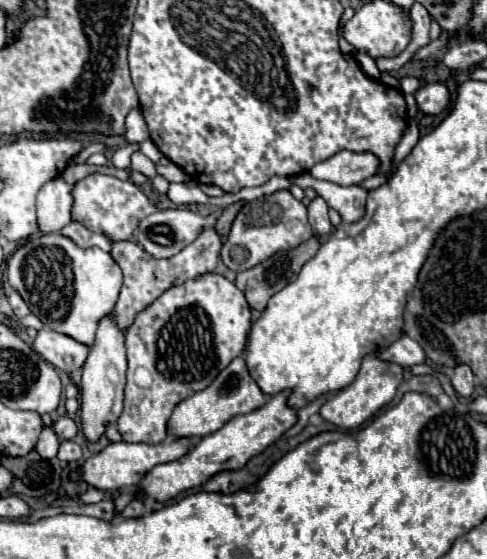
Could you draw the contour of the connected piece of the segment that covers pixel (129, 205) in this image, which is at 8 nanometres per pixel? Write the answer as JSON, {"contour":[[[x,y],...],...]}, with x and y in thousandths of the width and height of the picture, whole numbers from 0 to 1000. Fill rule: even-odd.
{"contour":[[[185,311],[172,322],[156,326],[152,336],[152,376],[148,376],[148,390],[164,394],[181,411],[197,415],[197,419],[218,419],[230,429],[255,429],[267,426],[267,419],[275,415],[275,408],[283,404],[283,397],[320,379],[320,369],[271,329],[271,326],[251,326],[234,315],[222,311]]]}

